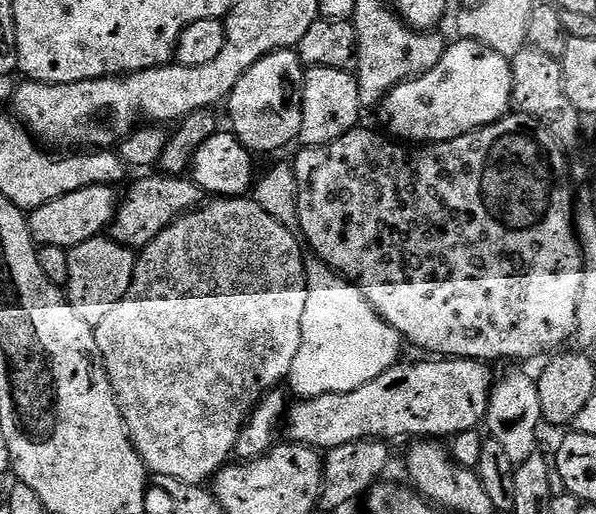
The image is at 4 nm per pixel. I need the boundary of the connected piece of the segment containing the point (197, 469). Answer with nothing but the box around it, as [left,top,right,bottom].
[94,198,308,485]

